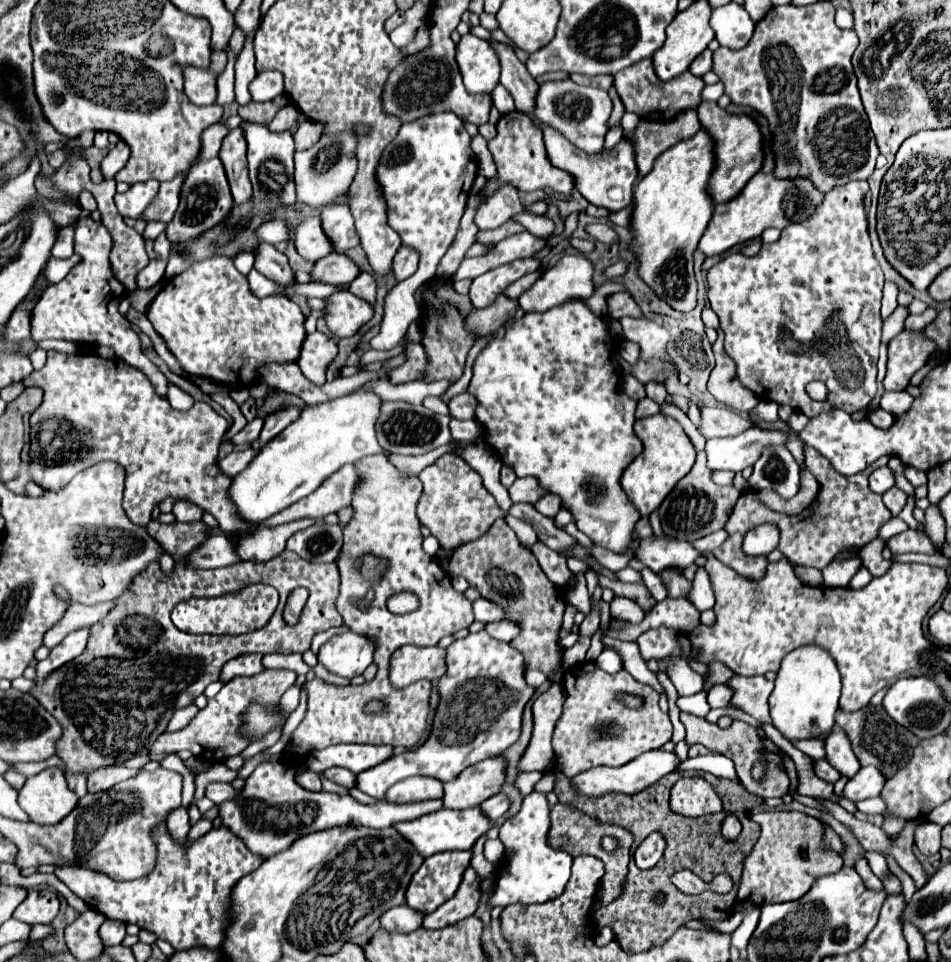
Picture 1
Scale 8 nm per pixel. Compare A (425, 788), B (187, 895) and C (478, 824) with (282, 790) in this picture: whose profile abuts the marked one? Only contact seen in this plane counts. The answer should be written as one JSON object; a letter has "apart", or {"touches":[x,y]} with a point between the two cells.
{"A":{"touches":[411,802]},"B":{"touches":[242,841]},"C":{"touches":[418,817]}}

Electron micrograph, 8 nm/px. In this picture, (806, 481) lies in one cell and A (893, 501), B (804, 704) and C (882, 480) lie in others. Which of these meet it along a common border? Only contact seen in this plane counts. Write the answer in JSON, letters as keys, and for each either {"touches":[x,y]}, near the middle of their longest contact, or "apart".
{"A":"apart","B":"apart","C":"apart"}

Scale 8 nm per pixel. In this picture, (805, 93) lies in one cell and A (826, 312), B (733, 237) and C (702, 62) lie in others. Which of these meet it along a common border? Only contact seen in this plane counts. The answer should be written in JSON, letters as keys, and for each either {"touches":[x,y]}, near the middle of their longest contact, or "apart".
{"A":{"touches":[844,183]},"B":{"touches":[799,178]},"C":{"touches":[712,61]}}

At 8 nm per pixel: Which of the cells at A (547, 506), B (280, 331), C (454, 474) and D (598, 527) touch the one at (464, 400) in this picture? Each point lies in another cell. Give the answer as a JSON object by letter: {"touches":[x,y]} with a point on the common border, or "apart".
{"A":"apart","B":"apart","C":"apart","D":{"touches":[477,402]}}

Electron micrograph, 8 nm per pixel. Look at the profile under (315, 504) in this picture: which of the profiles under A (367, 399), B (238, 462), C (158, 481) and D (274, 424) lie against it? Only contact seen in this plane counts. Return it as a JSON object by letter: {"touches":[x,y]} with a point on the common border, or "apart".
{"A":{"touches":[306,495]},"B":"apart","C":{"touches":[286,523]},"D":"apart"}

